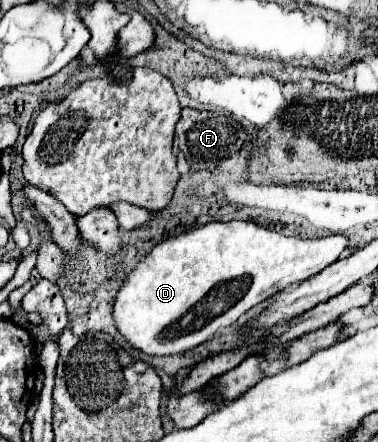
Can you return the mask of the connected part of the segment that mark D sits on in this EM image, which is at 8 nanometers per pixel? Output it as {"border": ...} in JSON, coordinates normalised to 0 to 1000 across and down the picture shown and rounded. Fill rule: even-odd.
{"border":[[[606,500],[606,505],[548,505],[537,514],[489,523],[468,536],[437,541],[415,559],[405,559],[378,590],[347,613],[331,631],[325,649],[304,672],[304,740],[320,758],[341,767],[341,776],[389,799],[389,803],[458,803],[511,790],[542,771],[553,771],[569,753],[622,731],[648,704],[669,690],[712,676],[749,649],[780,636],[807,636],[833,618],[854,613],[865,600],[886,595],[907,568],[923,559],[923,541],[913,532],[870,532],[849,541],[796,541],[796,536],[754,536],[733,523],[712,523],[664,500]],[[622,636],[622,686],[601,695],[601,704],[574,717],[526,717],[526,704],[511,699],[553,667],[553,658],[574,645],[606,645]]]}

